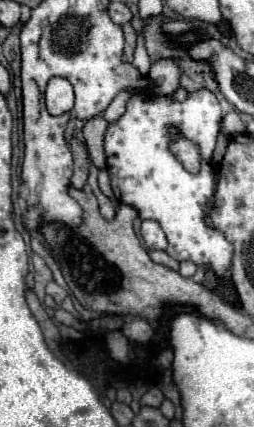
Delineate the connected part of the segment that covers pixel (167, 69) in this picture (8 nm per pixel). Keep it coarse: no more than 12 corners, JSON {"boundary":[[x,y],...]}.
{"boundary":[[176,59],[152,63],[150,79],[162,95],[178,89],[182,67]]}

